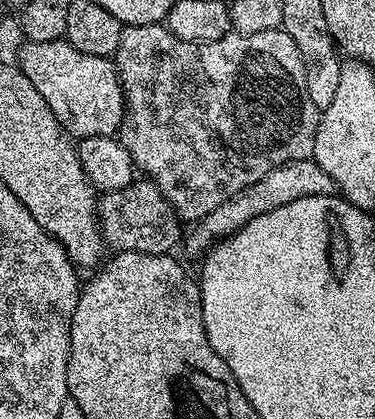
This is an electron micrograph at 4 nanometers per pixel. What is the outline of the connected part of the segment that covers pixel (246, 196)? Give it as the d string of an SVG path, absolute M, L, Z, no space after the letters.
M312 158L291 160L271 172L267 172L267 176L263 176L263 180L255 180L255 184L251 184L231 200L219 204L219 208L207 212L207 216L200 218L190 229L194 229L190 234L188 231L183 247L185 246L185 250L189 254L204 255L213 243L220 242L223 238L233 237L233 233L239 228L243 228L243 224L255 220L255 216L263 216L263 212L275 212L275 208L283 208L283 204L291 204L291 200L303 200L303 196L337 194L338 190L337 185L331 180L331 176L327 176L327 172L323 172L323 168L319 168L319 164Z

